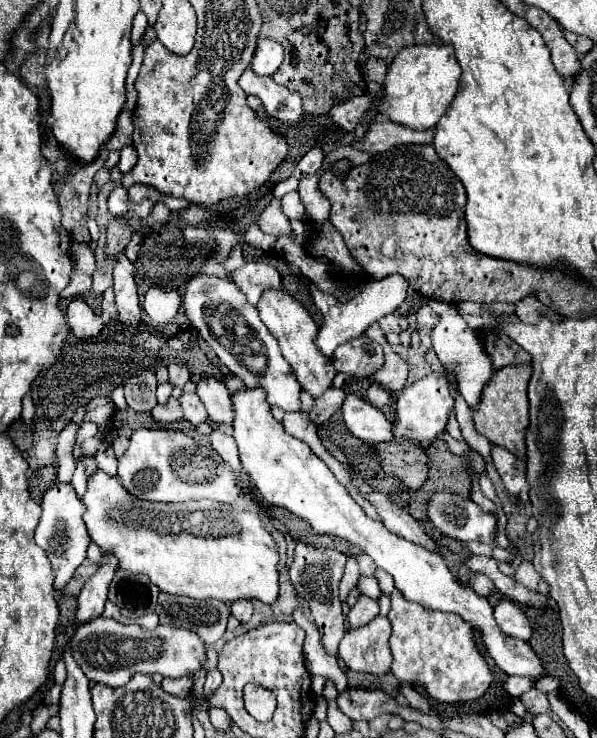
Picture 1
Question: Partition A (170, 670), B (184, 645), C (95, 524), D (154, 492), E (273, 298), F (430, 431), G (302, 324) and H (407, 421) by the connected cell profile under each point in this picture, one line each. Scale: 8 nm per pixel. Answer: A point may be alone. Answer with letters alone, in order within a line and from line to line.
A B
C
D
E G
F H

